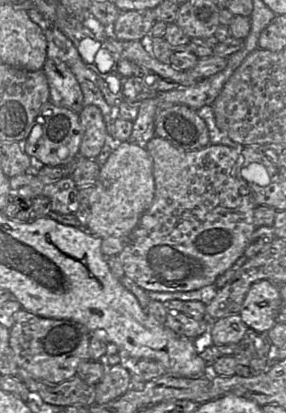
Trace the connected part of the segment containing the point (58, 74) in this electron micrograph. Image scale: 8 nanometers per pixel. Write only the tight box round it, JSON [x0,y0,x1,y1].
[42,59,85,113]

